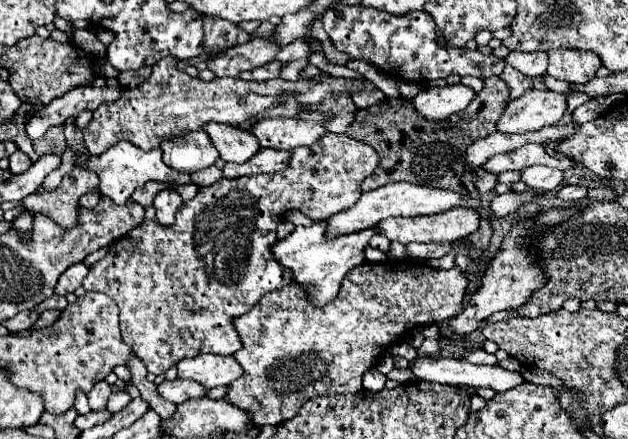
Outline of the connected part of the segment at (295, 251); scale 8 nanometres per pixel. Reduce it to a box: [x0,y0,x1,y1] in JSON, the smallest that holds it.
[272,220,378,306]

